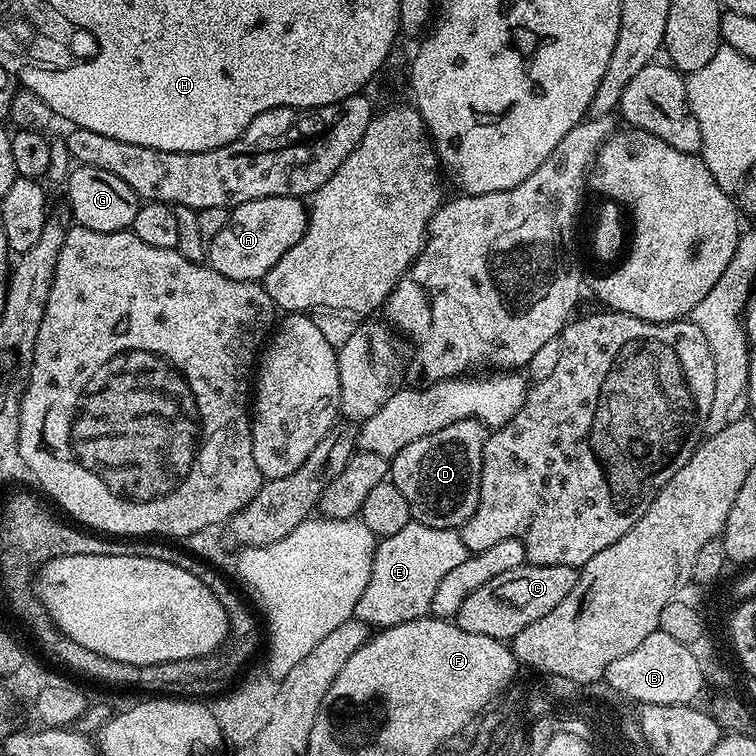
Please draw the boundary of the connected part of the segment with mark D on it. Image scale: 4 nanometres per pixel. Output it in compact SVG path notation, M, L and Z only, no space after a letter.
M481 420L450 422L450 426L442 426L442 430L434 430L434 434L426 434L418 438L418 442L410 442L410 446L406 446L398 455L391 457L391 482L394 486L398 486L398 490L402 490L406 502L410 502L415 523L458 530L468 521L470 514L474 514L480 494L484 441L489 435L489 429Z

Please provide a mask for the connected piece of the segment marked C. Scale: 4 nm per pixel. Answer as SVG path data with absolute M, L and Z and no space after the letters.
M525 562L478 586L478 590L474 590L474 594L458 606L454 623L470 634L486 634L486 638L511 641L513 636L530 626L530 622L538 622L538 618L550 614L550 610L554 610L554 606L558 606L570 590L574 590L577 575L577 569L570 566L542 566Z

